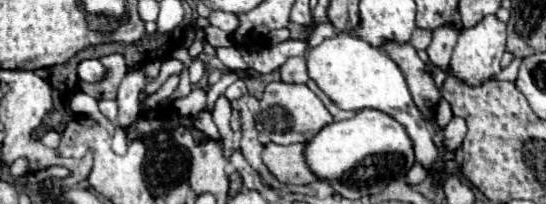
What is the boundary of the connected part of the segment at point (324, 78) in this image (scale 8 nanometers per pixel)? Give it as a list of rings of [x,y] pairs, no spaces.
[[[340,32],[338,36],[328,38],[322,44],[310,48],[306,66],[308,66],[308,76],[318,84],[318,88],[338,108],[354,110],[354,112],[358,112],[362,108],[374,108],[374,110],[386,112],[388,116],[398,120],[414,144],[416,162],[422,164],[428,172],[432,172],[436,186],[444,184],[446,176],[442,172],[434,170],[434,164],[442,158],[442,154],[432,140],[432,128],[424,122],[422,112],[416,108],[400,68],[382,50],[370,48],[364,40],[358,40],[358,38],[348,36],[346,32]]]

